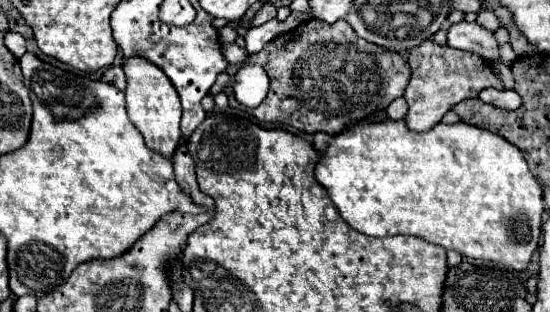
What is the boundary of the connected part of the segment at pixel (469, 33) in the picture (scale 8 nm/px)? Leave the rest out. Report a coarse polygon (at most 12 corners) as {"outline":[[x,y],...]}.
{"outline":[[461,21],[449,29],[449,47],[499,61],[493,31]]}

